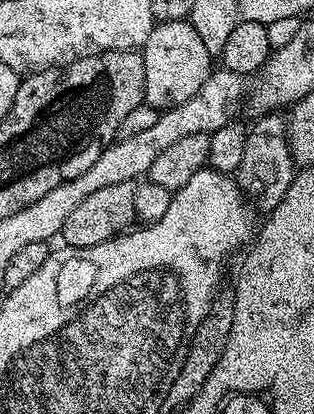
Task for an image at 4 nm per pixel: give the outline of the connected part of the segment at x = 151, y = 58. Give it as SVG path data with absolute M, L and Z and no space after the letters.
M190 21L159 22L149 32L149 40L141 47L143 67L145 68L146 105L162 112L185 104L189 96L197 96L201 84L211 75L213 56L201 44L201 38Z

